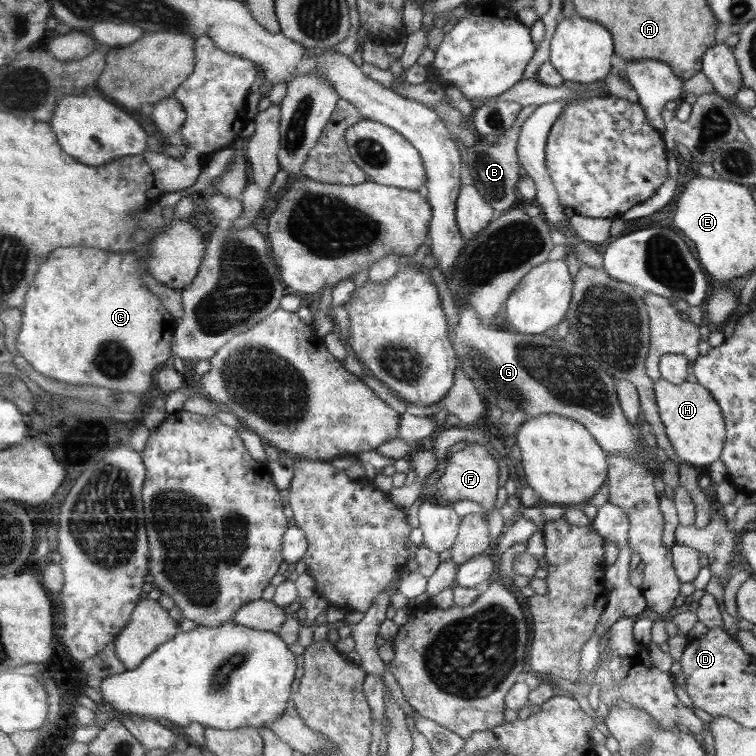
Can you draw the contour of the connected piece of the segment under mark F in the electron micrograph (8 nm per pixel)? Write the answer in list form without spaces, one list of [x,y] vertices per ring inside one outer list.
[[[476,442],[452,453],[448,465],[436,484],[438,495],[445,502],[457,502],[460,500],[474,500],[478,502],[486,512],[492,511],[496,504],[496,493],[498,492],[498,463],[497,456],[492,457],[485,446]]]

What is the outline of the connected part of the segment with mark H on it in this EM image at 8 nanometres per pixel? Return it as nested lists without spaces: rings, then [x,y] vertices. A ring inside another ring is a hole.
[[[660,377],[653,382],[653,391],[666,436],[678,458],[691,465],[706,466],[720,459],[726,440],[723,413],[711,392],[697,382],[675,385]]]

